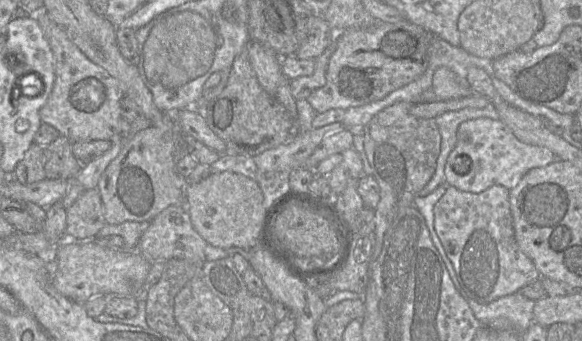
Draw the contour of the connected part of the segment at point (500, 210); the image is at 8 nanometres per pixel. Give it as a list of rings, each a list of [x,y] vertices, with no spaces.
[[[501,185],[481,193],[450,186],[434,206],[436,233],[465,294],[479,304],[514,294],[541,277],[516,242],[509,192]]]

